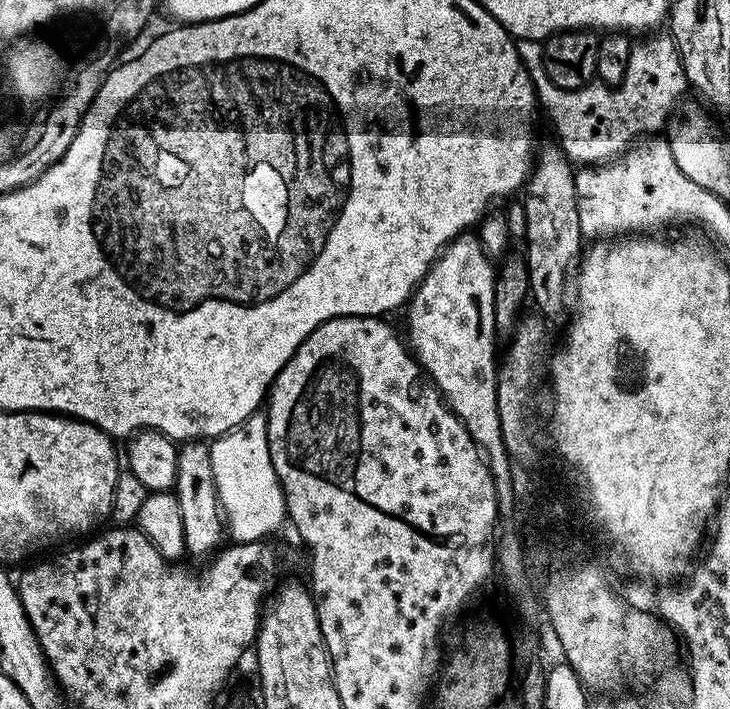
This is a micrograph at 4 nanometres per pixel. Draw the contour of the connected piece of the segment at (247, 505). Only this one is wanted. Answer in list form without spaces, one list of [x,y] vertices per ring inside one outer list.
[[[254,415],[243,420],[237,428],[215,437],[209,452],[214,466],[214,482],[218,486],[218,498],[226,521],[226,532],[235,543],[255,544],[286,524],[288,507],[270,458],[267,415]]]

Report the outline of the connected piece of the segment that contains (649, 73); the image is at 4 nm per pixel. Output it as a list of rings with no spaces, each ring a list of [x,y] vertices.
[[[664,34],[664,36],[650,38],[642,44],[638,42],[633,45],[629,65],[626,66],[626,76],[620,85],[614,87],[595,80],[572,91],[551,89],[550,94],[545,98],[543,95],[542,104],[543,107],[544,104],[547,107],[546,110],[552,120],[558,136],[558,146],[566,153],[569,160],[578,166],[599,165],[622,155],[641,136],[661,131],[667,125],[674,110],[672,108],[680,96],[684,92],[687,93],[687,85],[688,79],[676,50],[676,44],[671,35]]]

